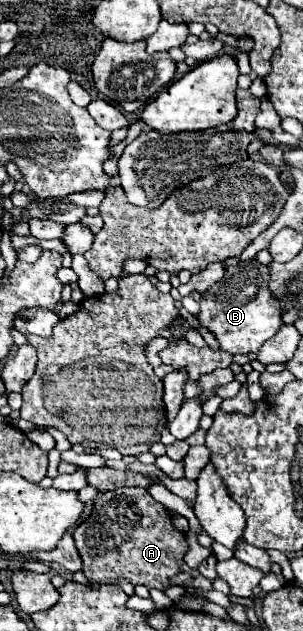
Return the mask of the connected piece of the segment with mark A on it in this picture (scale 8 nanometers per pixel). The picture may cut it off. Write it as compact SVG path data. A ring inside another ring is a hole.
M142 487L98 493L94 501L86 503L74 531L74 541L84 561L82 571L92 583L116 583L118 577L126 577L134 585L146 585L148 589L156 587L160 591L170 585L182 585L188 591L212 589L210 579L184 563L188 543L184 533L172 527L168 509L156 501L146 503L146 491Z

